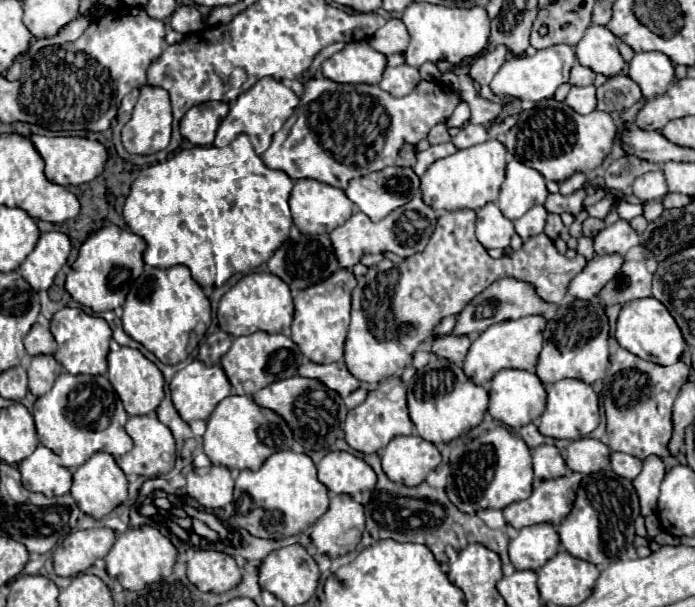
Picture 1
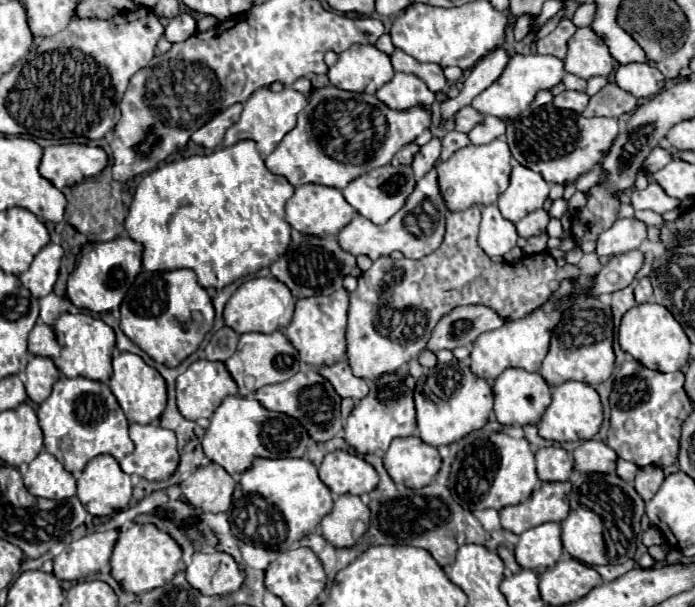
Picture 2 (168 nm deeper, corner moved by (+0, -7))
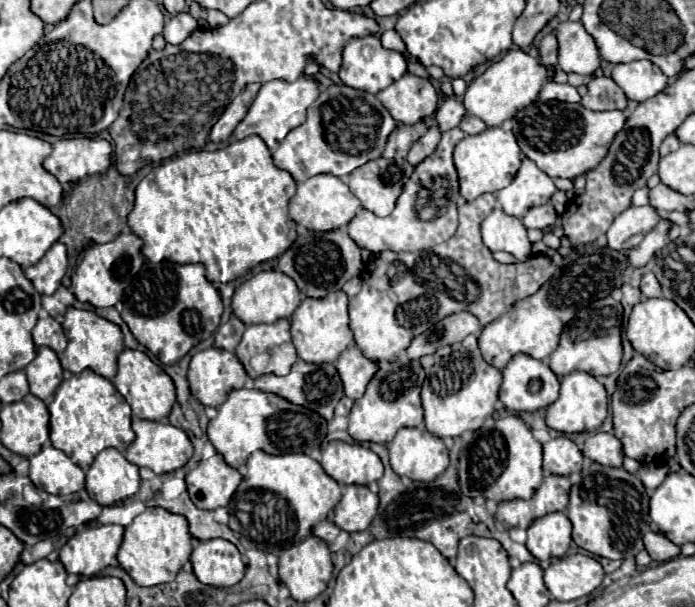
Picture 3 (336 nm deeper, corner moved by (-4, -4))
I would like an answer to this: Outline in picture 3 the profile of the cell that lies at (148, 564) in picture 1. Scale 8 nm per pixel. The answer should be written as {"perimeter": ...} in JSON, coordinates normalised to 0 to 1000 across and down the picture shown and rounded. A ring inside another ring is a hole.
{"perimeter":[[[230,834],[210,837],[178,876],[178,893],[170,906],[173,932],[190,949],[199,965],[224,965],[247,959],[256,939],[273,923],[276,883],[271,876],[271,857],[259,847],[247,847]]]}

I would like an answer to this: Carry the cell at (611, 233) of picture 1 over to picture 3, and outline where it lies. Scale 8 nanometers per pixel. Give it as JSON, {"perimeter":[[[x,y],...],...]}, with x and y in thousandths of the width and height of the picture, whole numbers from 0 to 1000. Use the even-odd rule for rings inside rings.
{"perimeter":[[[906,339],[898,346],[875,379],[875,405],[886,412],[909,409],[921,399],[927,386],[932,386],[950,366],[947,349],[932,339]]]}

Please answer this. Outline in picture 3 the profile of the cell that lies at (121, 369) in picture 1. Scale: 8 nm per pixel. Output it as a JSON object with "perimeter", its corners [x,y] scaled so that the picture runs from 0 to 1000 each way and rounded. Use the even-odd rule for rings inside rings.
{"perimeter":[[[181,573],[170,586],[170,616],[161,623],[161,633],[181,656],[190,672],[190,682],[204,692],[230,692],[242,685],[253,662],[253,639],[247,633],[247,623],[227,600],[222,600],[213,583],[201,577]]]}

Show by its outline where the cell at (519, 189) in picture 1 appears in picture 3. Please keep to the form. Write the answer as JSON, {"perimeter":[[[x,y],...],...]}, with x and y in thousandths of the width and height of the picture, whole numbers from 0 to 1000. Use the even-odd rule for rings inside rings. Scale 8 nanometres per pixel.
{"perimeter":[[[751,260],[751,273],[742,283],[734,306],[717,316],[722,346],[731,356],[751,359],[768,339],[780,339],[800,316],[794,293],[780,283],[763,260]]]}

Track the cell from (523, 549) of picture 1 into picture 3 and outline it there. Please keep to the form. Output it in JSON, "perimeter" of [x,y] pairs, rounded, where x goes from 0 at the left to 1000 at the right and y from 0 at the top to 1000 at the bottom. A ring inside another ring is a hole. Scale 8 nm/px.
{"perimeter":[[[794,843],[780,853],[771,853],[760,870],[757,903],[774,923],[806,919],[814,913],[823,893],[823,860],[812,843]]]}

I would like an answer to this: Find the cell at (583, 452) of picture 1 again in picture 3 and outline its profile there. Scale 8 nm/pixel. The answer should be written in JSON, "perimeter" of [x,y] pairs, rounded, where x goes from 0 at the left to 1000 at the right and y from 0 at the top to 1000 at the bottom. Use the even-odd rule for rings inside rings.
{"perimeter":[[[858,712],[852,715],[837,738],[840,751],[846,751],[849,758],[869,764],[869,768],[895,768],[898,758],[898,741],[895,741],[895,728],[881,715],[881,712]]]}

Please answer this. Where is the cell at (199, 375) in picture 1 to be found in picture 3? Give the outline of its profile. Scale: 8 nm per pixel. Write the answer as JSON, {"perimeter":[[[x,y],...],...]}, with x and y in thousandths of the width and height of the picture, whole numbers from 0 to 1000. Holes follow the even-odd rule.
{"perimeter":[[[305,570],[276,586],[271,629],[282,659],[314,672],[328,656],[328,646],[354,636],[357,616],[337,580]]]}

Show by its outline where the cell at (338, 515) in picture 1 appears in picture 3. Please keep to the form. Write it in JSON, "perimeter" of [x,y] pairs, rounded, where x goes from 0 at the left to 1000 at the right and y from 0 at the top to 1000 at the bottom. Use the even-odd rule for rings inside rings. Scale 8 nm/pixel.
{"perimeter":[[[504,797],[495,804],[492,824],[481,837],[481,863],[498,876],[527,873],[541,850],[544,814],[529,801]]]}

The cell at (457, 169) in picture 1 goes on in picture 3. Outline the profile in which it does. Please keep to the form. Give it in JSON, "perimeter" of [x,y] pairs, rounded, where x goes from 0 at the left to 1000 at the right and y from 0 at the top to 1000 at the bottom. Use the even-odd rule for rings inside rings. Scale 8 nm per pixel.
{"perimeter":[[[699,211],[691,221],[682,224],[668,224],[653,247],[653,270],[659,280],[659,293],[662,293],[662,320],[668,329],[682,329],[691,320],[699,316],[717,316],[722,310],[728,310],[745,277],[748,277],[748,241],[740,227],[740,221],[734,214],[722,214],[717,211]]]}

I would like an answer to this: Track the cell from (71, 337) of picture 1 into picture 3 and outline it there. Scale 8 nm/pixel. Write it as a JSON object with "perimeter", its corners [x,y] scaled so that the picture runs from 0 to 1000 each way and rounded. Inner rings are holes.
{"perimeter":[[[98,507],[95,517],[92,517],[92,527],[89,527],[89,540],[92,540],[92,550],[98,557],[95,586],[89,590],[89,606],[92,610],[101,610],[101,613],[112,616],[112,613],[129,606],[150,623],[161,623],[167,616],[170,563],[176,567],[176,560],[178,560],[176,544],[167,534],[155,530],[153,524],[144,524],[138,514]]]}

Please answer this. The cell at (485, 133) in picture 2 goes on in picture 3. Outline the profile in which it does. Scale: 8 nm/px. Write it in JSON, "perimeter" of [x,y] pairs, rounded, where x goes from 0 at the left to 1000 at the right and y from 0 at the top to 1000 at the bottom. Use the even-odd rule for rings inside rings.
{"perimeter":[[[671,188],[662,201],[662,214],[671,217],[671,221],[691,221],[691,217],[699,214],[699,204],[691,194],[685,194],[679,188]]]}

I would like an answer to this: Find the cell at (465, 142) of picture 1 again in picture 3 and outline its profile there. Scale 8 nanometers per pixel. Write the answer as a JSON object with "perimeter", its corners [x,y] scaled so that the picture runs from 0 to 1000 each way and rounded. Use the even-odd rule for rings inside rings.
{"perimeter":[[[650,211],[636,221],[627,247],[610,260],[593,283],[590,297],[581,303],[578,320],[570,329],[570,343],[561,356],[547,359],[535,353],[532,346],[518,343],[515,353],[501,369],[501,386],[518,409],[544,418],[550,412],[564,415],[601,415],[610,409],[622,409],[633,399],[642,399],[653,389],[659,376],[659,349],[656,333],[662,326],[659,316],[659,287],[650,267],[650,247],[653,241],[668,227],[671,221],[662,217],[662,211]]]}

